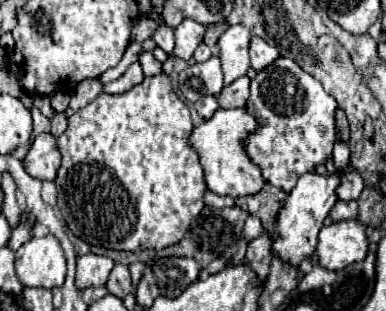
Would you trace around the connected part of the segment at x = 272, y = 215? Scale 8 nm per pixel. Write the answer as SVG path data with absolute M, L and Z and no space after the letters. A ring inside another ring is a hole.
M264 183L262 191L258 191L258 211L252 211L254 217L258 217L262 221L262 227L266 233L272 233L274 235L274 223L276 223L276 215L280 211L280 203L284 203L288 195L278 189L278 187L272 187L270 183Z

